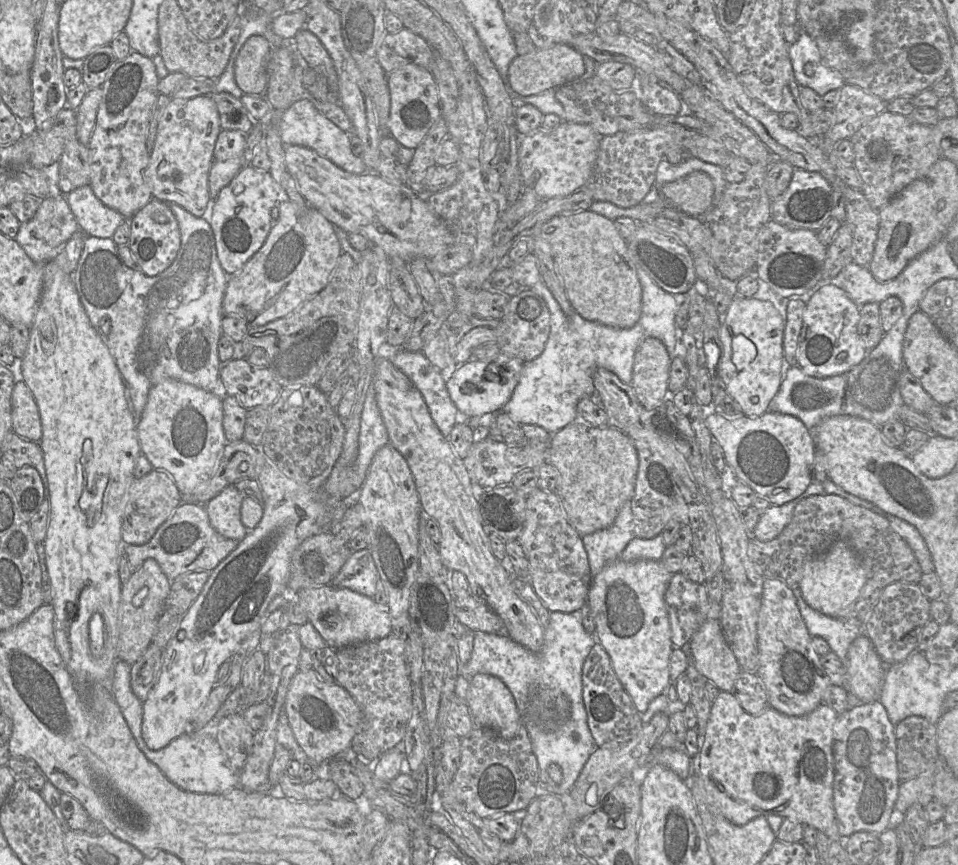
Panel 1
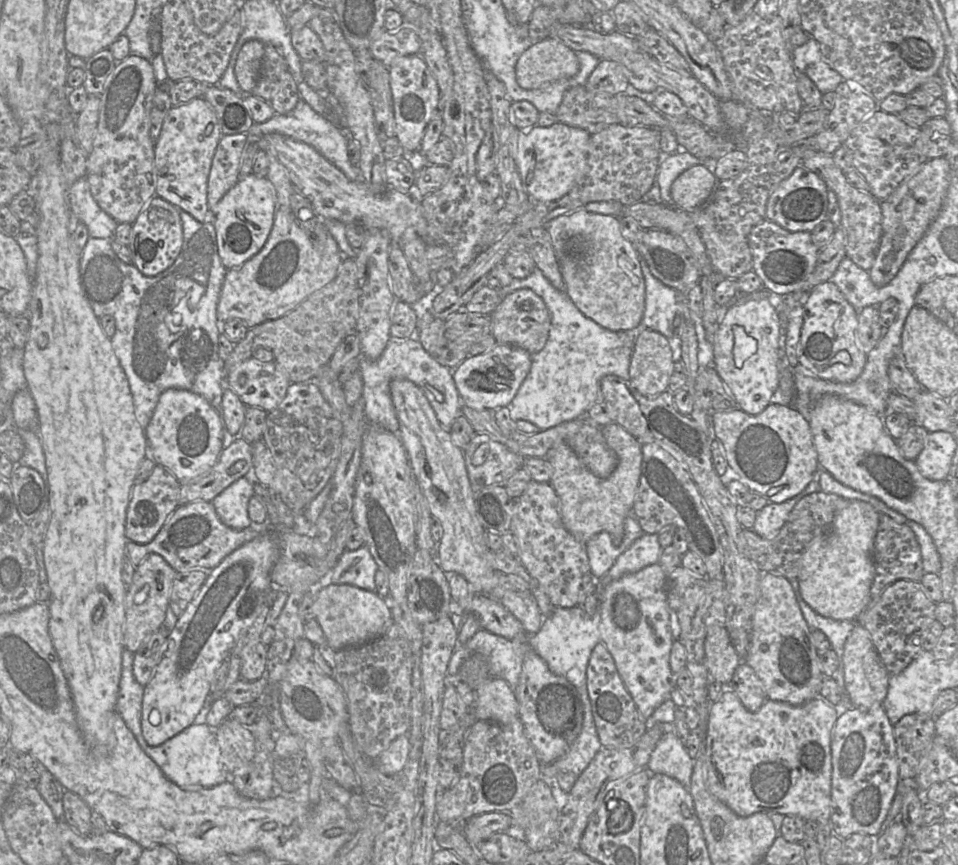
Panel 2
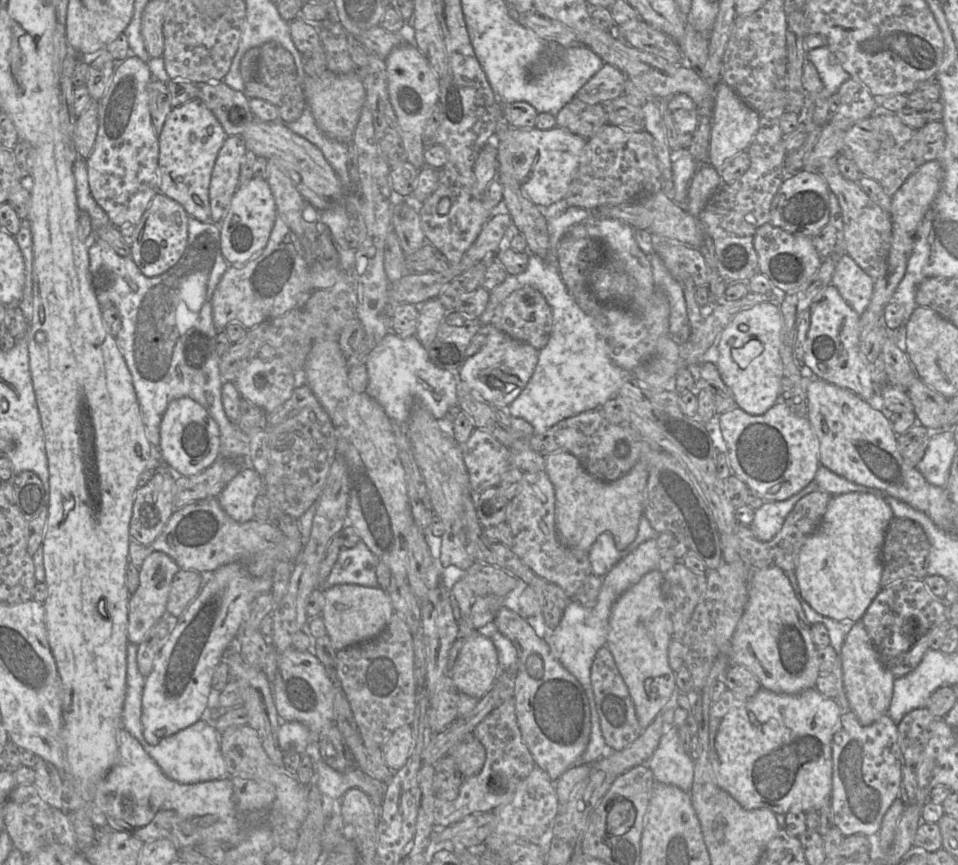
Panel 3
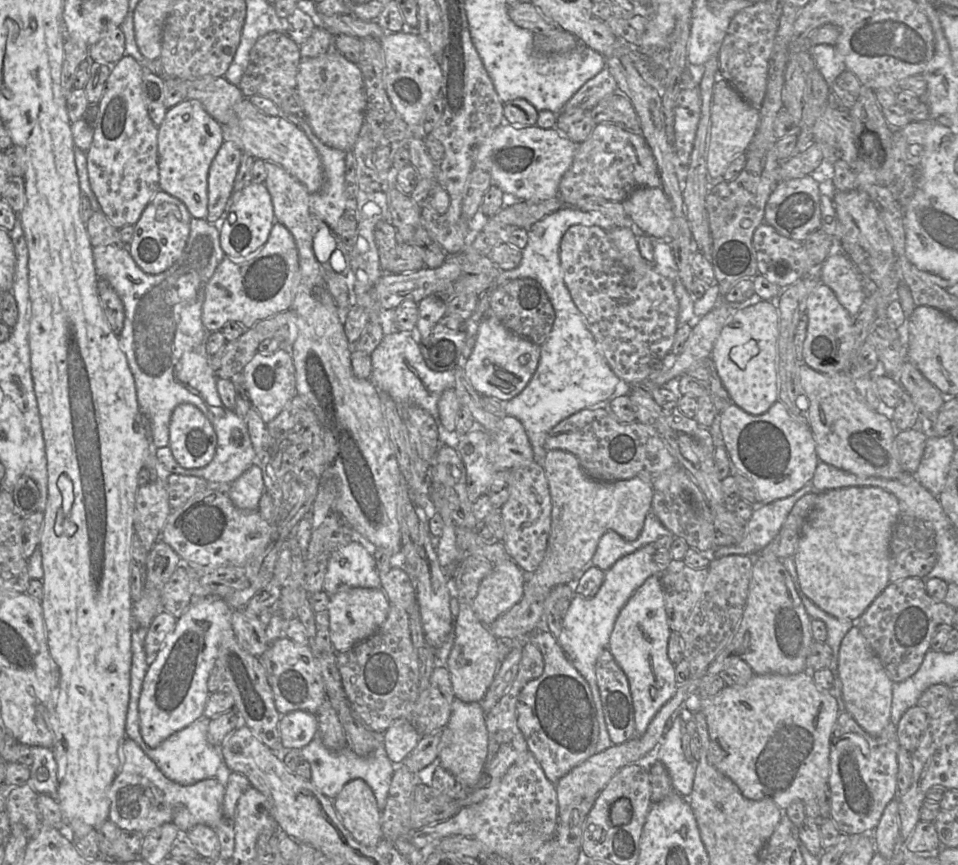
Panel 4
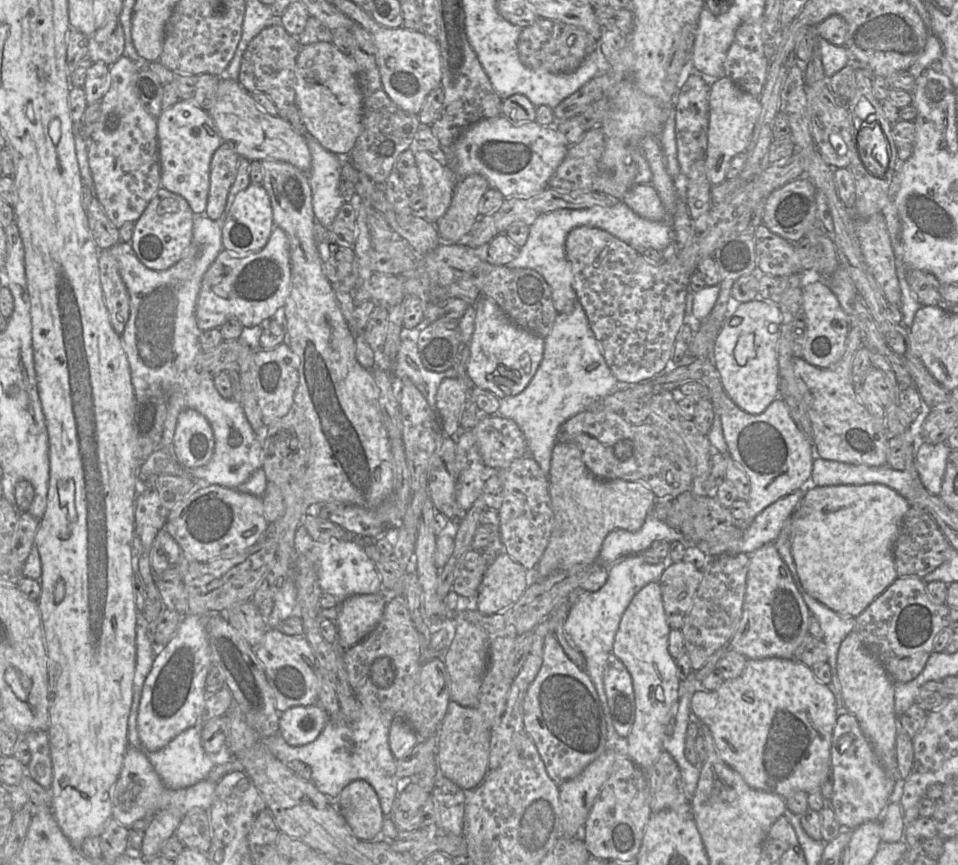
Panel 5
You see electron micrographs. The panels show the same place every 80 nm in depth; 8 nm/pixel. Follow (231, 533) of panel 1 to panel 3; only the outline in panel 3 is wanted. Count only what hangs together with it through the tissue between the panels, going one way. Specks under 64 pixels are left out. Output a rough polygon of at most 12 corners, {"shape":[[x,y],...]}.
{"shape":[[245,465],[217,498],[228,516],[254,518],[263,477]]}

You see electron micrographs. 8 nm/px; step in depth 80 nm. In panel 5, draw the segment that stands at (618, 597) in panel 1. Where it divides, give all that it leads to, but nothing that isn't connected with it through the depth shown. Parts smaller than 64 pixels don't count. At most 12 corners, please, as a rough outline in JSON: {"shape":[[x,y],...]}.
{"shape":[[660,584],[624,611],[612,649],[631,675],[623,752],[645,772],[664,751],[680,680]]}

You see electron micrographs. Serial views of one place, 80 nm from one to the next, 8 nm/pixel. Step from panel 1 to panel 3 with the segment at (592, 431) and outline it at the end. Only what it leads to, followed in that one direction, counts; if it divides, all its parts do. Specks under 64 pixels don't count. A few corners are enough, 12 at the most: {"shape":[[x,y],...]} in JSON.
{"shape":[[568,451],[545,457],[559,539],[586,553],[603,532],[624,550],[648,480],[639,461],[613,482]]}

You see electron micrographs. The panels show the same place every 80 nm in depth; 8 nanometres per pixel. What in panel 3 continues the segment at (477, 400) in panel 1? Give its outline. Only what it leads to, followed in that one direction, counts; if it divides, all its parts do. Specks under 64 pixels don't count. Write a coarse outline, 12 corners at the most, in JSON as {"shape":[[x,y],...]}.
{"shape":[[490,325],[457,375],[488,404],[509,405],[539,350]]}

